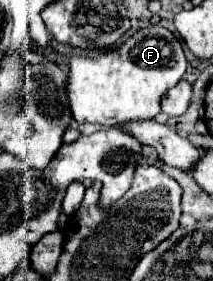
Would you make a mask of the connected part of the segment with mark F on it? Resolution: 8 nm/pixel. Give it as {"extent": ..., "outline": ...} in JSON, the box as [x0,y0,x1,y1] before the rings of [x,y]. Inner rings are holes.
{"extent":[67,25,187,127],"outline":[[[151,25],[133,33],[121,47],[107,51],[99,57],[71,57],[67,73],[67,99],[73,119],[77,123],[97,123],[103,127],[115,127],[131,119],[153,119],[161,111],[161,95],[177,85],[187,69],[181,43],[169,29]]]}

